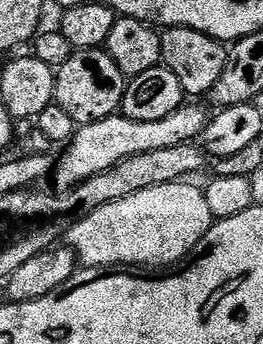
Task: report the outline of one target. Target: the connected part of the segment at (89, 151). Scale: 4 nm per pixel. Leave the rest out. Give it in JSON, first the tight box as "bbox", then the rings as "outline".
{"bbox":[52,103,208,190],"outline":[[[183,103],[172,115],[164,115],[164,119],[141,121],[128,119],[121,115],[105,117],[87,125],[75,128],[74,138],[61,150],[57,158],[52,180],[59,190],[74,189],[92,179],[92,175],[100,175],[100,171],[108,171],[124,159],[132,155],[140,155],[144,151],[162,151],[164,147],[176,147],[199,140],[208,120],[208,113],[198,103]]]}

